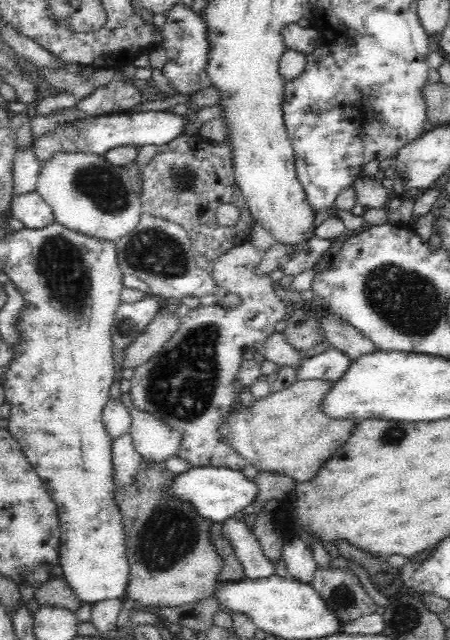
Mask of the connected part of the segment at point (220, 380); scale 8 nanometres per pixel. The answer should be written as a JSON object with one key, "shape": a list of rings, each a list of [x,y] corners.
{"shape":[[[247,242],[235,245],[227,253],[209,263],[209,271],[216,286],[225,288],[229,294],[241,298],[241,303],[235,309],[227,309],[227,305],[199,306],[191,309],[187,315],[179,319],[177,332],[163,345],[149,361],[142,366],[136,366],[132,376],[131,386],[128,389],[129,397],[134,409],[140,413],[149,413],[163,421],[169,428],[181,434],[181,445],[173,456],[183,459],[190,468],[199,466],[226,467],[239,470],[247,465],[243,457],[235,452],[233,446],[228,446],[221,440],[221,425],[225,423],[233,409],[233,381],[237,379],[239,365],[245,359],[253,358],[257,350],[261,350],[265,341],[275,332],[275,323],[288,314],[288,307],[282,306],[275,294],[273,281],[266,273],[259,274],[257,267],[261,265],[261,258],[266,255],[267,249],[257,249]]]}

